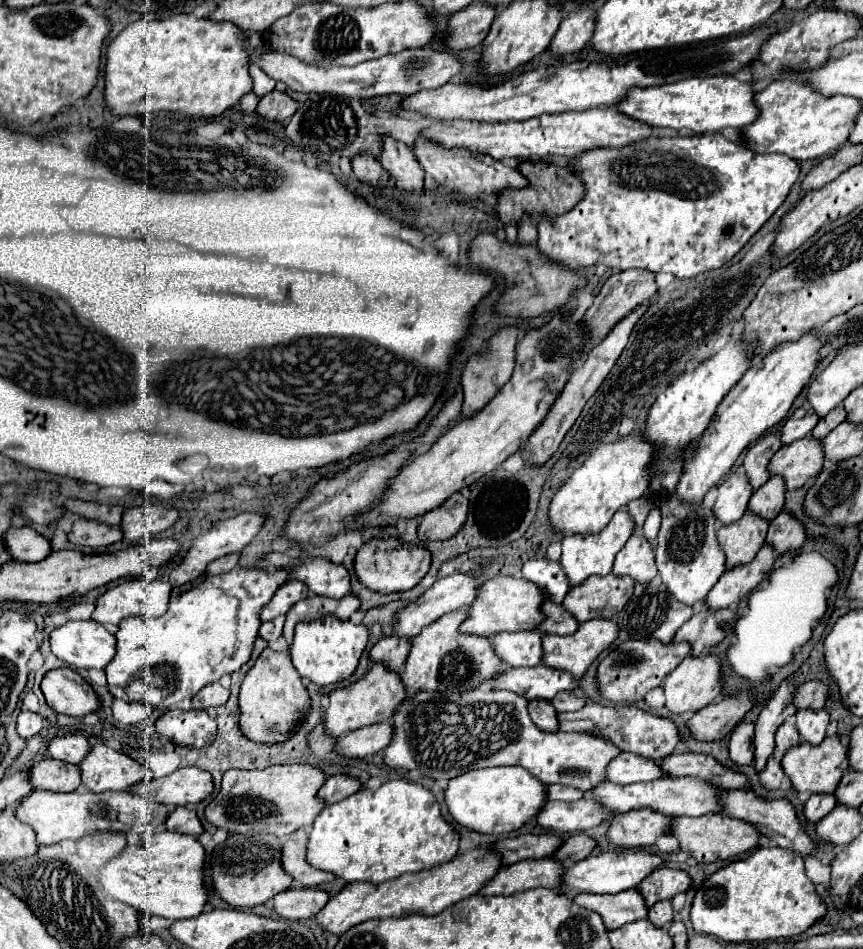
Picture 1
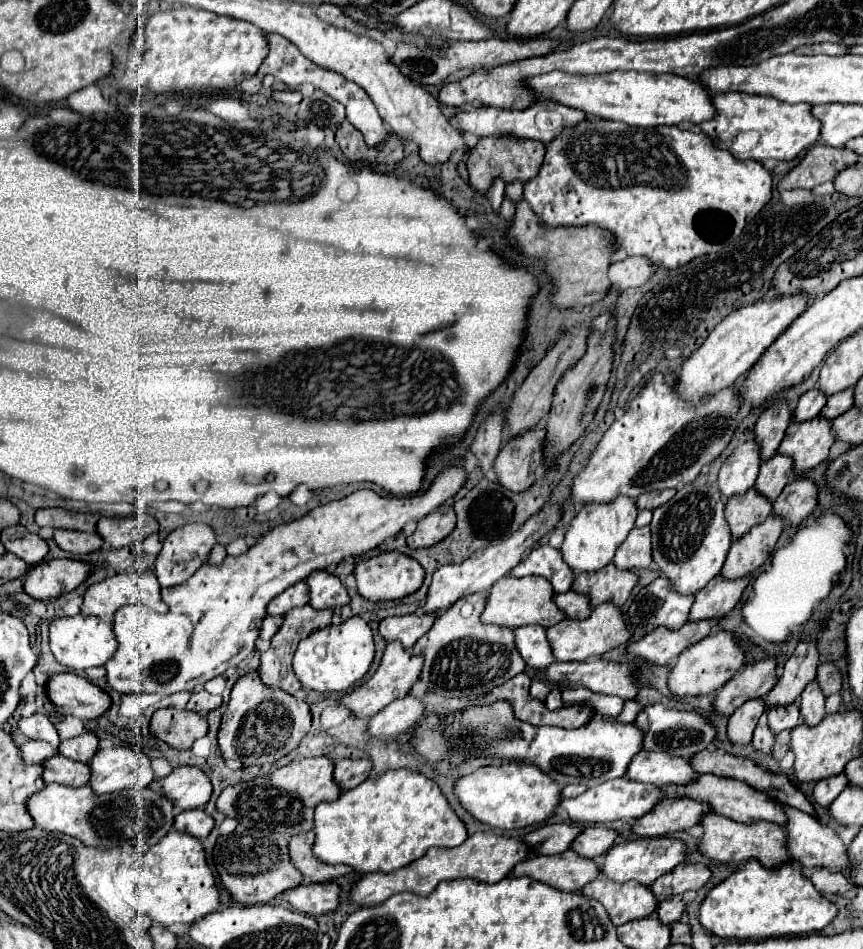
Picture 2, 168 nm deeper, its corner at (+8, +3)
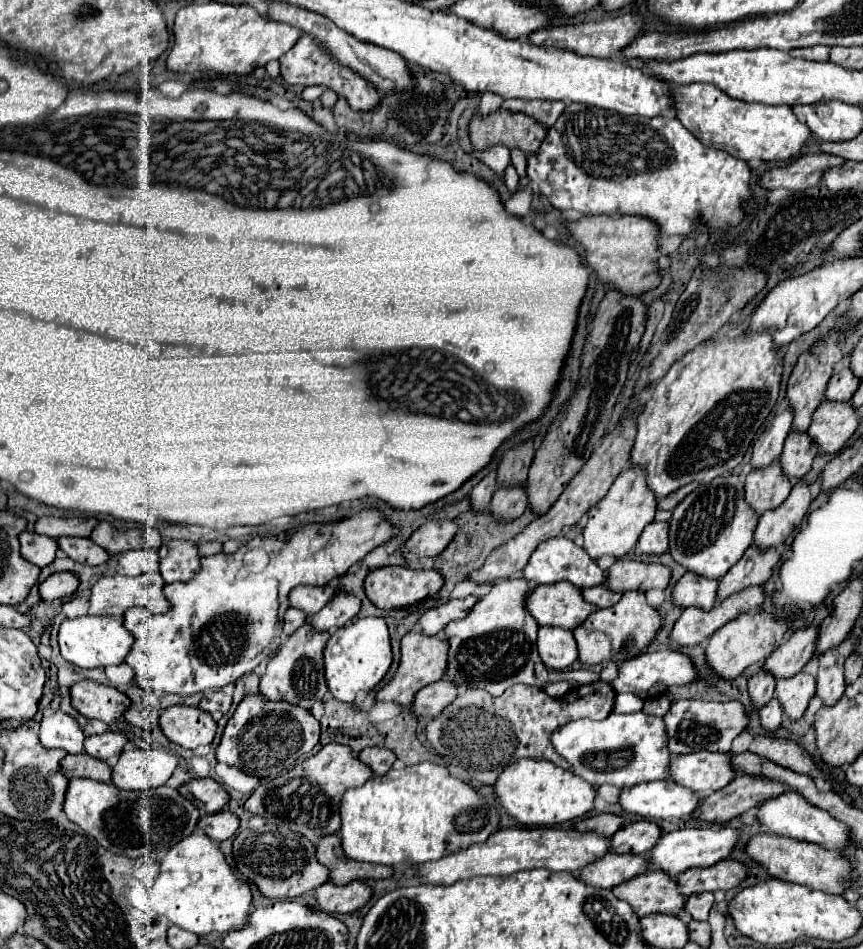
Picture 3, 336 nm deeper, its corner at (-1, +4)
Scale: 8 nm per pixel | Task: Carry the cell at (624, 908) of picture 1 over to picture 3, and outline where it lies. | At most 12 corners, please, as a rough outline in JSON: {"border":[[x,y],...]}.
{"border":[[649,869],[611,889],[637,917],[679,915],[677,883]]}

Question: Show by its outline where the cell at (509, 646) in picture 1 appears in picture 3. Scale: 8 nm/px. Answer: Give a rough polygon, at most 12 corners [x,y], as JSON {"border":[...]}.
{"border":[[539,627],[537,649],[547,669],[577,659],[571,631]]}

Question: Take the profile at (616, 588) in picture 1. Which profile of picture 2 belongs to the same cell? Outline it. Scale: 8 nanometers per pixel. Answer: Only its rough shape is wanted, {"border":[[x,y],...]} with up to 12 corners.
{"border":[[612,562],[576,576],[572,590],[592,606],[622,606],[638,584],[634,570]]}

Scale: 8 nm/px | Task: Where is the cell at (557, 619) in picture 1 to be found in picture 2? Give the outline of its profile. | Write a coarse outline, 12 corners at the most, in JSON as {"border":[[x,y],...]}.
{"border":[[574,590],[556,594],[554,602],[568,618],[584,620],[590,598]]}

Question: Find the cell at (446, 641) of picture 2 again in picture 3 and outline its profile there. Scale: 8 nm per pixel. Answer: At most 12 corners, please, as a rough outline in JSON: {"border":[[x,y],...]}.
{"border":[[525,579],[493,583],[443,629],[445,679],[501,695],[515,683],[593,683],[537,653]]}

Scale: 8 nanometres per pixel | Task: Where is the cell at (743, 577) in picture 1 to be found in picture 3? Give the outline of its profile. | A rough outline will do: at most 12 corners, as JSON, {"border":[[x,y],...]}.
{"border":[[797,481],[791,495],[759,517],[753,545],[777,549],[801,523],[811,503]]}

